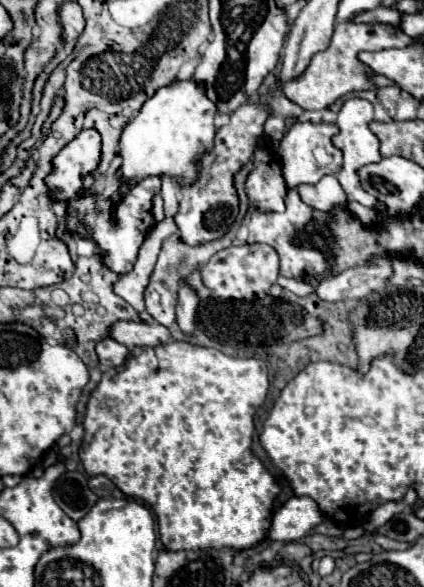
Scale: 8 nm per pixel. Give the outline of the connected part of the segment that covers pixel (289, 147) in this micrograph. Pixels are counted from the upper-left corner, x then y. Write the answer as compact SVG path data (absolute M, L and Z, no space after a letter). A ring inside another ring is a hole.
M295 122L279 144L279 158L287 188L297 184L317 184L325 174L335 174L341 168L341 150L333 146L331 138L337 134L337 124L327 122Z

